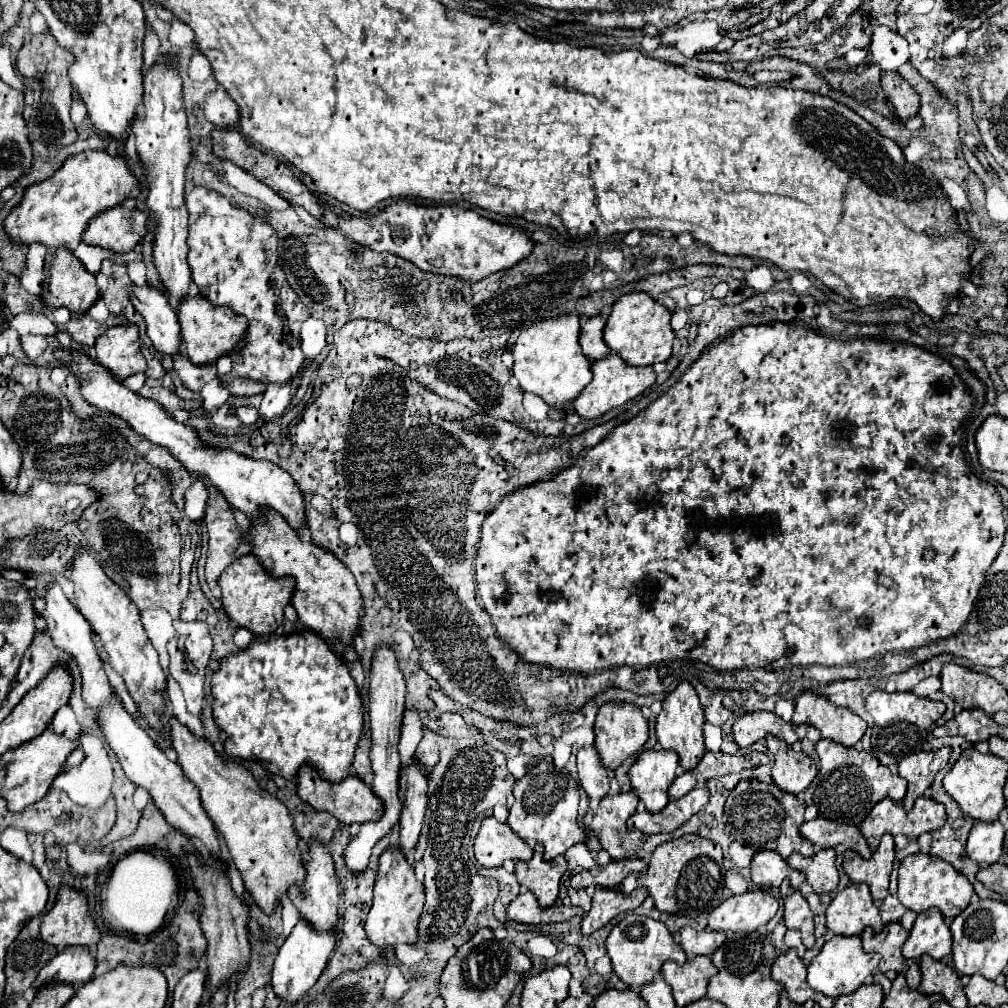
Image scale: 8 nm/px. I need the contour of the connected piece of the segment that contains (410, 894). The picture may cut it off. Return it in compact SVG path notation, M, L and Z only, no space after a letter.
M386 849L380 857L376 883L374 883L374 901L366 917L366 935L368 939L382 949L382 955L394 955L398 943L414 945L418 941L418 921L424 909L424 887L418 885L414 869L406 863L406 857L400 851Z

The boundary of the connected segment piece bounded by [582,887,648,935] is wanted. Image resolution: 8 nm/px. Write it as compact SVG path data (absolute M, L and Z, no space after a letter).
M596 887L594 897L592 897L592 909L586 915L586 919L582 919L582 933L592 935L600 927L604 927L608 921L612 921L616 915L634 911L636 907L640 907L646 897L648 897L646 887L638 887L630 895L626 895L618 889Z

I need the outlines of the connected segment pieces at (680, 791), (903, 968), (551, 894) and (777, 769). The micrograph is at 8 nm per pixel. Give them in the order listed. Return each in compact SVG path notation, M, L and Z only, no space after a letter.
M692 771L680 773L680 775L676 777L676 781L670 785L668 795L670 795L670 799L680 799L680 797L684 797L688 791L692 791L696 785L698 785L698 781L696 781L696 777L694 777Z
M890 923L884 927L882 933L874 933L866 929L862 933L862 947L866 951L876 951L882 955L878 963L878 971L890 977L904 975L910 989L918 989L920 985L920 965L914 959L902 957L902 945L908 939L908 933L902 929L900 923Z
M542 845L534 847L534 857L530 861L516 861L516 879L520 885L528 887L540 907L554 905L558 897L558 885L560 879L566 871L566 859L556 857L554 861L544 861L542 859Z
M768 735L766 739L768 739L768 749L774 753L774 765L772 765L774 783L788 793L794 795L802 793L816 777L814 761L802 751L794 751L790 745L786 745L782 739L774 735Z

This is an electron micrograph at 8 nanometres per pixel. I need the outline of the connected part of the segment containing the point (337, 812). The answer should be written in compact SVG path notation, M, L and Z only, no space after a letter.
M302 765L298 771L298 795L304 803L312 805L318 811L328 811L344 825L378 821L378 817L384 813L384 803L374 795L372 787L356 775L348 775L342 783L324 783L322 777L316 775L316 769L312 769L310 765Z

